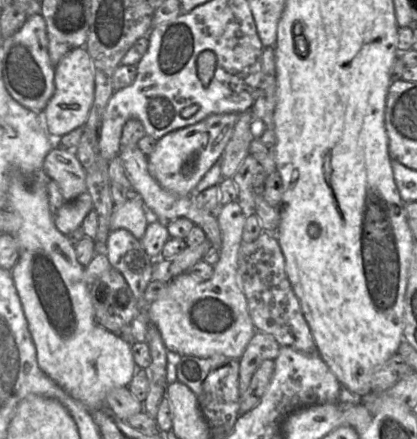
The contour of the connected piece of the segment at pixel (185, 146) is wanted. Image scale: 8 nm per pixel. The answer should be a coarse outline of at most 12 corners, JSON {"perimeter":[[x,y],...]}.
{"perimeter":[[212,114],[157,140],[148,170],[193,190],[221,157],[239,114]]}

